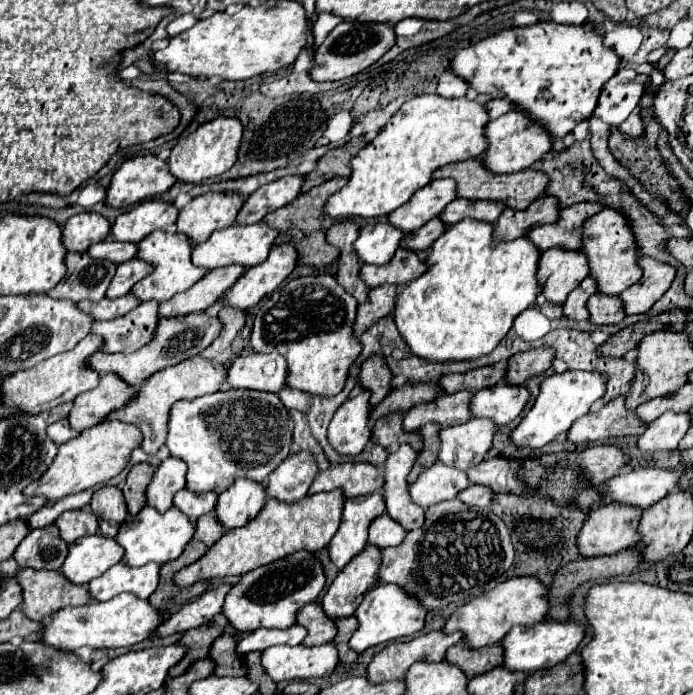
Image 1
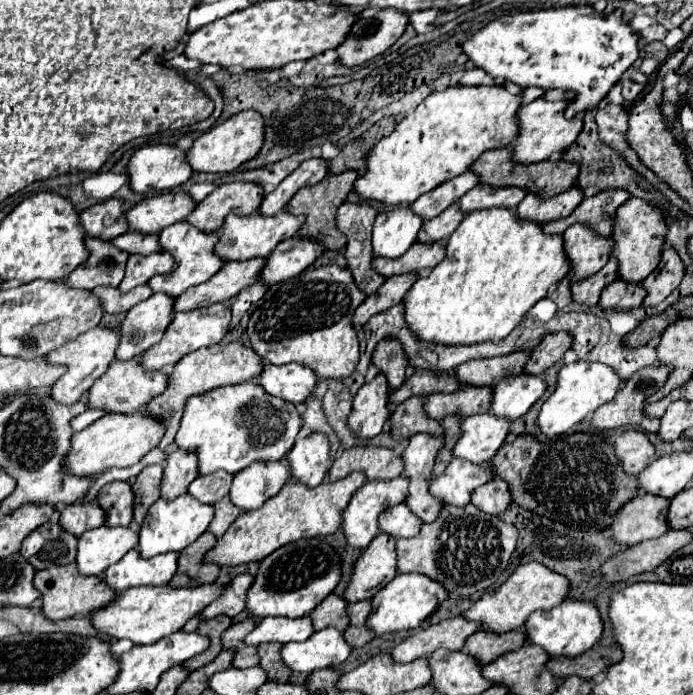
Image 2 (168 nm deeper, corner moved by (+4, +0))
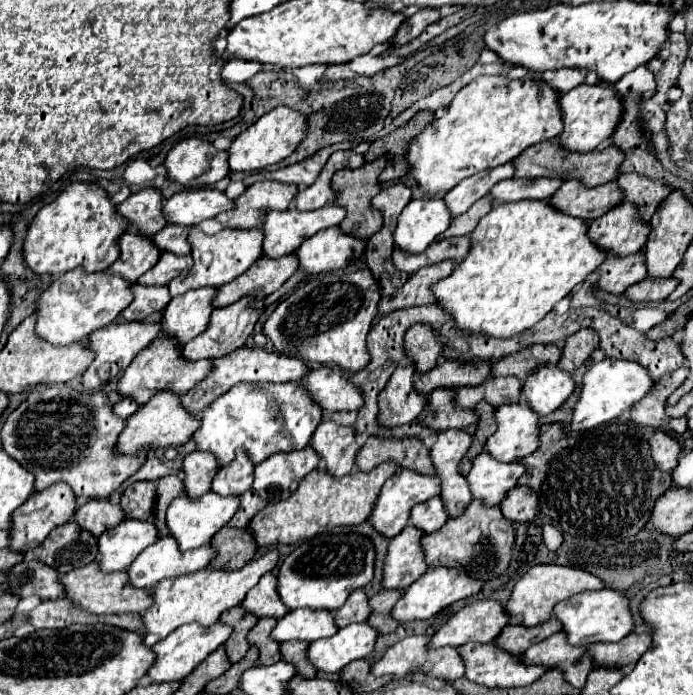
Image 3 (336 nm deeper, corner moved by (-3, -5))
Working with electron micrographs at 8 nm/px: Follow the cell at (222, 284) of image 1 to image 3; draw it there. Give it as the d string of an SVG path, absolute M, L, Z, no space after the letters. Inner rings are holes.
M295 254L283 258L259 258L255 266L251 266L245 274L219 288L215 298L215 306L229 306L243 296L255 294L257 298L265 298L279 290L283 282L287 282L299 270L299 258Z

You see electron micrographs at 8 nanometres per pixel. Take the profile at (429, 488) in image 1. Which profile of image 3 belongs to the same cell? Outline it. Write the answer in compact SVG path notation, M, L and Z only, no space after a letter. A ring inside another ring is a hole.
M481 452L475 458L471 472L467 474L473 498L483 498L483 502L491 502L497 506L505 500L507 492L517 486L517 480L523 476L525 466L521 462L499 462L491 454Z

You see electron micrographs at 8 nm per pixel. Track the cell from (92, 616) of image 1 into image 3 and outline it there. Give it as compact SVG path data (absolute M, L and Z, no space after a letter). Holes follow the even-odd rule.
M271 548L263 556L251 560L239 570L219 570L219 568L203 568L193 574L185 574L181 578L167 578L157 584L153 590L153 606L143 612L143 622L147 626L147 632L159 634L161 638L169 636L175 628L183 624L197 622L201 626L211 626L219 620L219 616L237 606L245 594L259 582L259 578L265 572L271 572L279 562L279 550Z

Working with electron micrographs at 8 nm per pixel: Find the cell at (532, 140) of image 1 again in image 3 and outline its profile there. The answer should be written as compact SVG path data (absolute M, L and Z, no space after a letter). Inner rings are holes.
M585 84L561 96L561 110L563 110L563 122L565 122L565 130L559 136L561 146L575 152L589 152L589 150L595 150L607 138L611 138L613 132L617 130L617 124L623 116L623 98L615 90L615 84L605 84L605 86Z

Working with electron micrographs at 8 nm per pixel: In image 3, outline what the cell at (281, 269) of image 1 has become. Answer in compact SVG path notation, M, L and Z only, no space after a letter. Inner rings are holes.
M339 226L317 232L307 238L295 252L299 256L299 270L305 274L321 274L331 270L343 270L359 254L365 252L365 240L351 238L341 232Z

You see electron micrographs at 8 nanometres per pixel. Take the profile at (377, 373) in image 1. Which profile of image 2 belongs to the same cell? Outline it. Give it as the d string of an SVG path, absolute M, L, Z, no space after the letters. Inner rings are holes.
M398 339L380 341L372 353L372 365L388 379L390 391L398 389L404 383L404 371L408 367L408 361Z

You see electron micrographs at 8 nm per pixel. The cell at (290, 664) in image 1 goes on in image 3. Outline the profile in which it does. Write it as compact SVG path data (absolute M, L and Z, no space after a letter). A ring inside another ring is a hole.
M367 622L351 624L341 628L335 636L311 642L309 660L321 672L339 672L349 662L365 658L373 650L377 636L379 632Z

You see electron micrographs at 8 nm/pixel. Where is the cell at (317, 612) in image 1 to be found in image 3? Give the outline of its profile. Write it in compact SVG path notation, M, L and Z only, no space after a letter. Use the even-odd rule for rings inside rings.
M363 588L355 590L351 594L351 598L337 610L335 614L335 620L337 620L337 626L343 628L343 626L349 626L353 622L365 622L371 614L371 608L369 608L369 598L365 594Z

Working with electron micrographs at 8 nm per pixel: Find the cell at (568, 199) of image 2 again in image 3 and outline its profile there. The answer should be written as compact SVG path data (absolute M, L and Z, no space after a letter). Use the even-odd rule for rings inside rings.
M567 180L561 190L551 196L551 204L565 214L579 216L583 220L595 220L621 204L623 196L623 190L615 182L587 188L579 180Z

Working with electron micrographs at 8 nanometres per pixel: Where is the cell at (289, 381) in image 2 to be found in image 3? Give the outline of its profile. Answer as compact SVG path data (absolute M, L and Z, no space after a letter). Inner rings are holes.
M313 368L303 380L303 386L327 412L361 410L365 402L359 386L345 380L341 368Z

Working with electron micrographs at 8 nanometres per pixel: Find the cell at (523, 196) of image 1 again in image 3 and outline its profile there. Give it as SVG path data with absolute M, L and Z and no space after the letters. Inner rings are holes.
M545 140L537 146L527 148L519 158L515 158L515 178L563 178L563 180L581 180L585 186L599 186L605 182L613 182L617 178L619 166L625 160L625 154L615 144L603 144L587 154L569 152L559 148L557 140Z

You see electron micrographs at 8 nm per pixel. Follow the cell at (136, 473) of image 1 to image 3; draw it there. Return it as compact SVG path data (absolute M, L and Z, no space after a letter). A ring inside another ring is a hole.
M165 476L159 480L159 488L157 488L157 506L155 506L155 526L159 530L159 536L167 536L169 528L165 524L165 512L171 504L173 498L181 496L185 492L185 486L181 488L181 480L179 476Z

